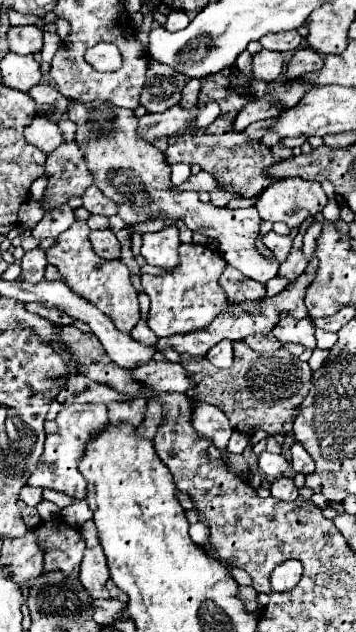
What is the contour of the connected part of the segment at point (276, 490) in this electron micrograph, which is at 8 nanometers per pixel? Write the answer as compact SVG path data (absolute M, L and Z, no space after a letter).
M280 477L272 483L270 487L272 497L282 499L282 501L294 501L298 497L298 487L294 485L294 481L290 477Z

